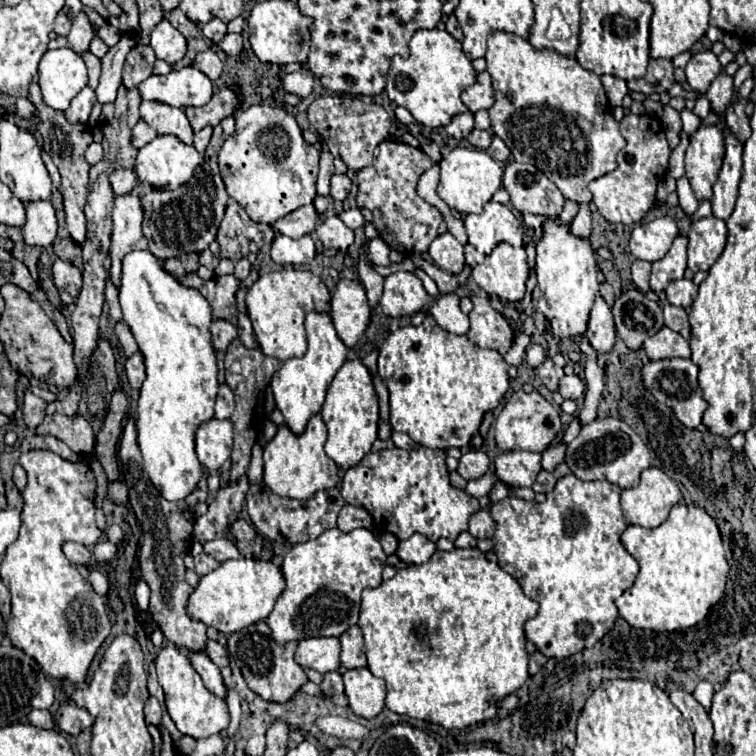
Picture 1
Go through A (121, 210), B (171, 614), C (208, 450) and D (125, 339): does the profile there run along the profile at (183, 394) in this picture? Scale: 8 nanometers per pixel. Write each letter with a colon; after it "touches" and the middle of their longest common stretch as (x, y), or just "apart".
A: touches (123, 258)
B: touches (146, 471)
C: touches (194, 443)
D: touches (131, 333)

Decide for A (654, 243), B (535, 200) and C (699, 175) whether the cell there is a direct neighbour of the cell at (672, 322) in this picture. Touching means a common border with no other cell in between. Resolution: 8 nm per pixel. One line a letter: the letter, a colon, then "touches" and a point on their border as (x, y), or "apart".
A: apart
B: apart
C: apart

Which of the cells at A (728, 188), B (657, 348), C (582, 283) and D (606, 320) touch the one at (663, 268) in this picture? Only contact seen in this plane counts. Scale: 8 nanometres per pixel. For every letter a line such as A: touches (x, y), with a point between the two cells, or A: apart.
A: apart
B: apart
C: apart
D: apart

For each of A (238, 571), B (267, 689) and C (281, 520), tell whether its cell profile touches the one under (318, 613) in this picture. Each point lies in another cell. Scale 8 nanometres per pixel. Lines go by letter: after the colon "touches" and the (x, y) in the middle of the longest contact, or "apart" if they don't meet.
A: touches (281, 592)
B: touches (275, 639)
C: touches (315, 538)

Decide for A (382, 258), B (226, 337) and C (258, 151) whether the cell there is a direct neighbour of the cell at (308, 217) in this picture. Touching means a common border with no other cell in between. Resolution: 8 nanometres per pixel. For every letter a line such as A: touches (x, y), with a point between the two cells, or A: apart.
A: apart
B: apart
C: touches (291, 211)

